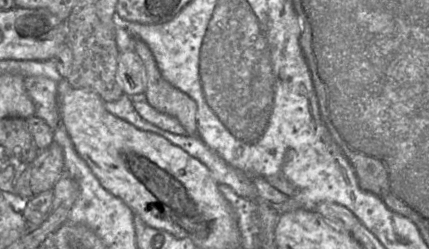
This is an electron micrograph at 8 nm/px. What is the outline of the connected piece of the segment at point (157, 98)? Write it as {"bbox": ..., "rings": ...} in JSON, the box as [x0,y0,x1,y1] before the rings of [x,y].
{"bbox":[134,39,197,135],"rings":[[[135,39],[134,50],[140,57],[146,72],[146,101],[156,110],[176,117],[186,131],[186,135],[197,132],[197,105],[186,93],[171,85],[162,76],[156,60],[141,39]]]}

